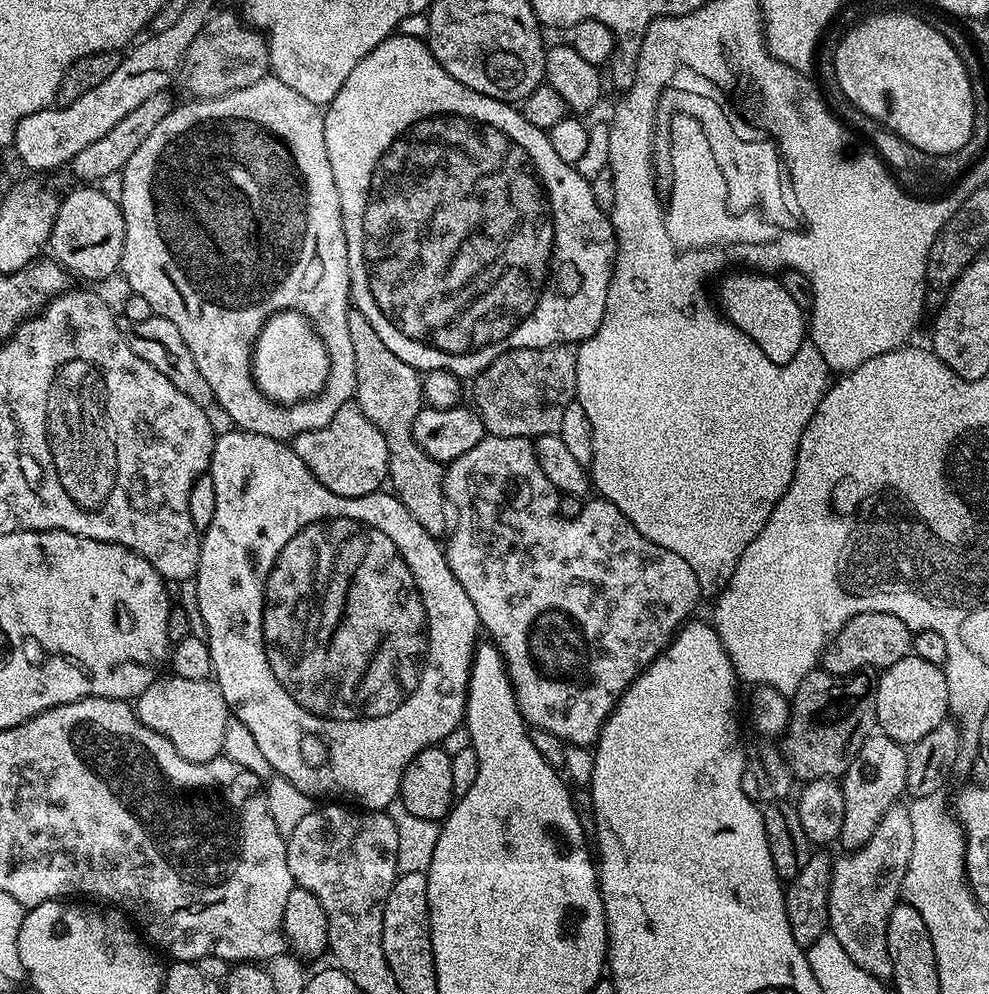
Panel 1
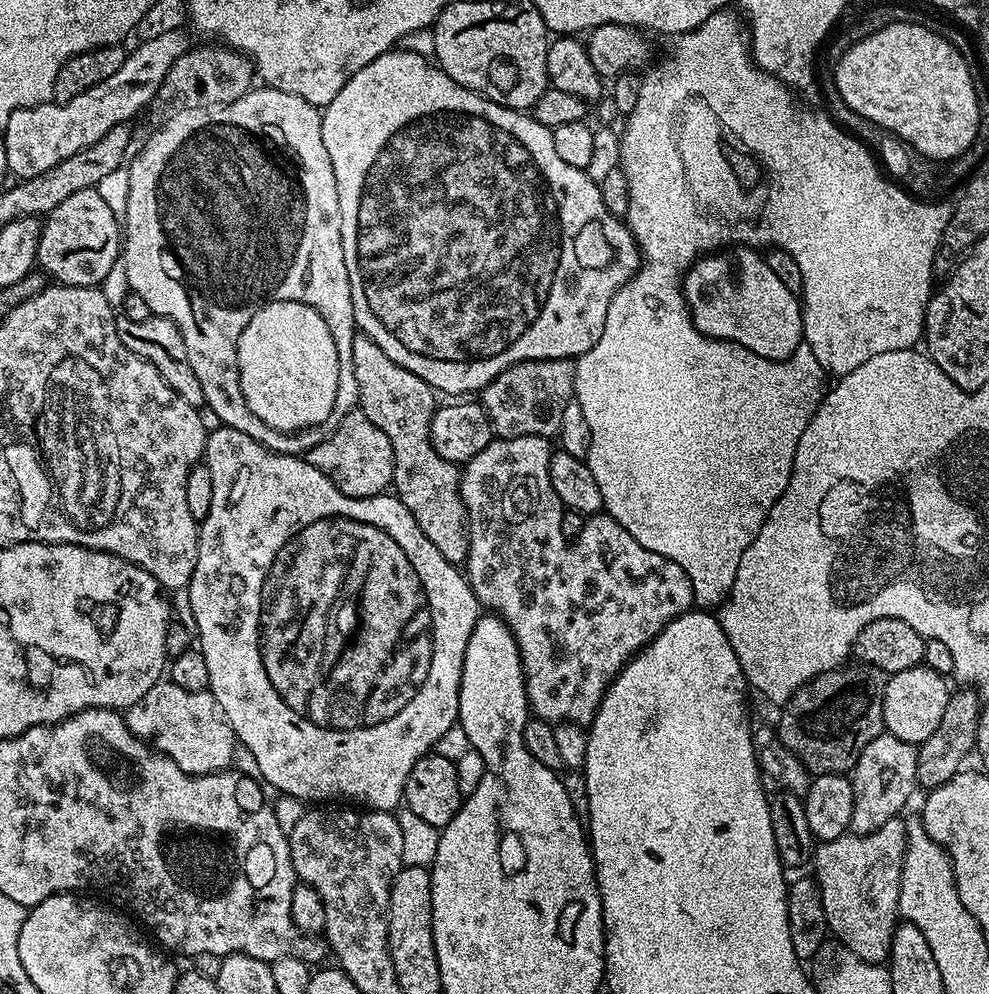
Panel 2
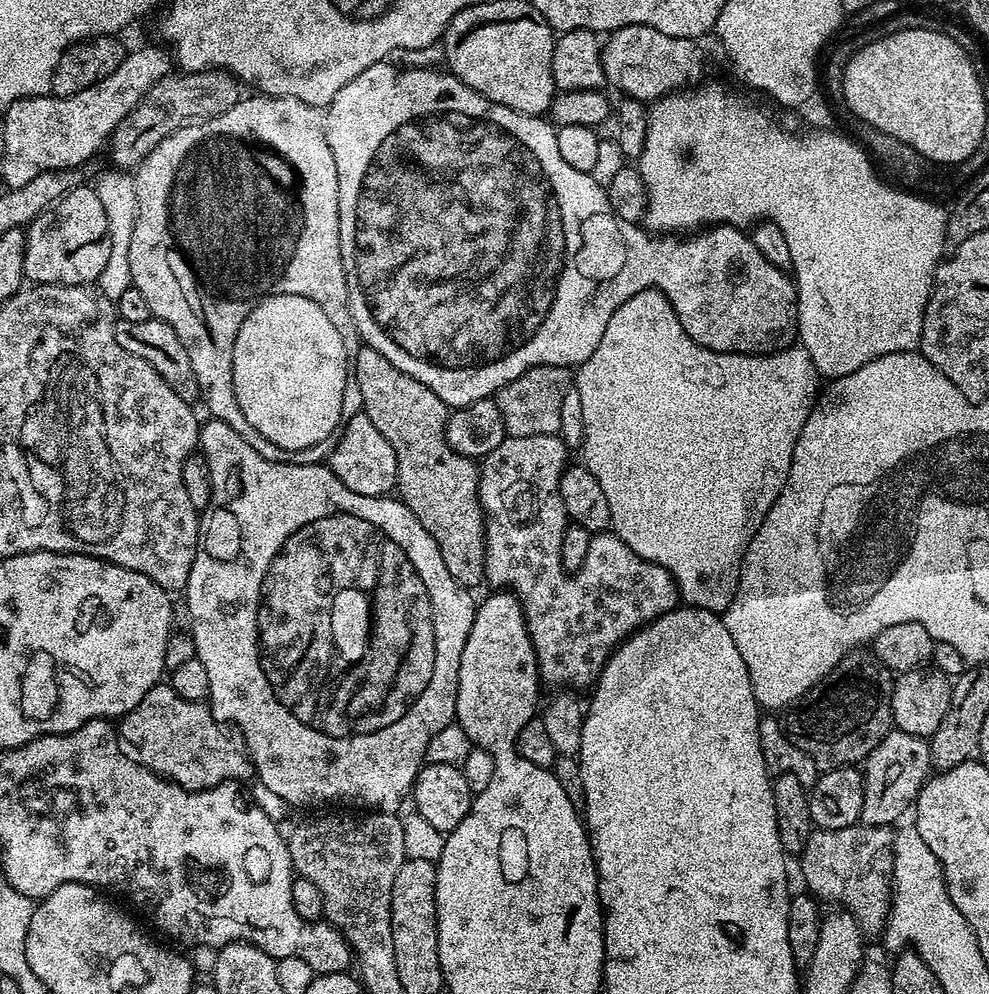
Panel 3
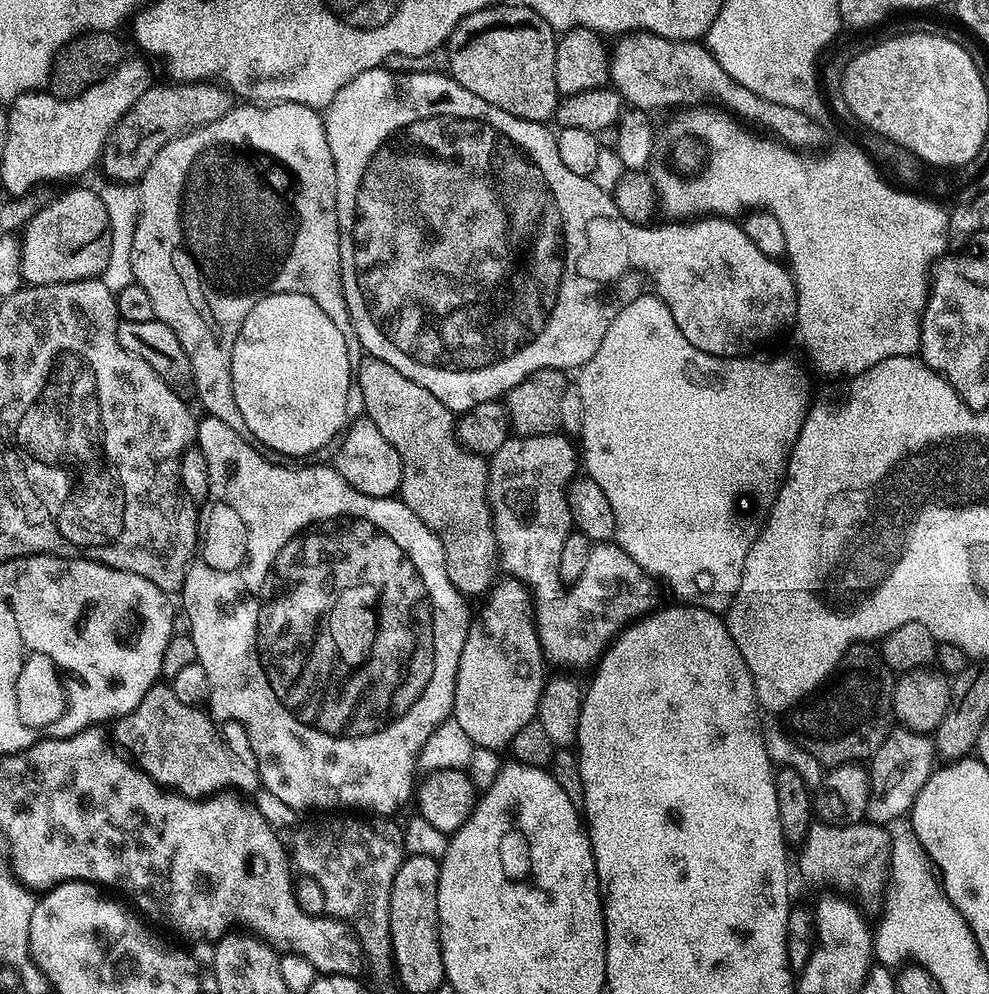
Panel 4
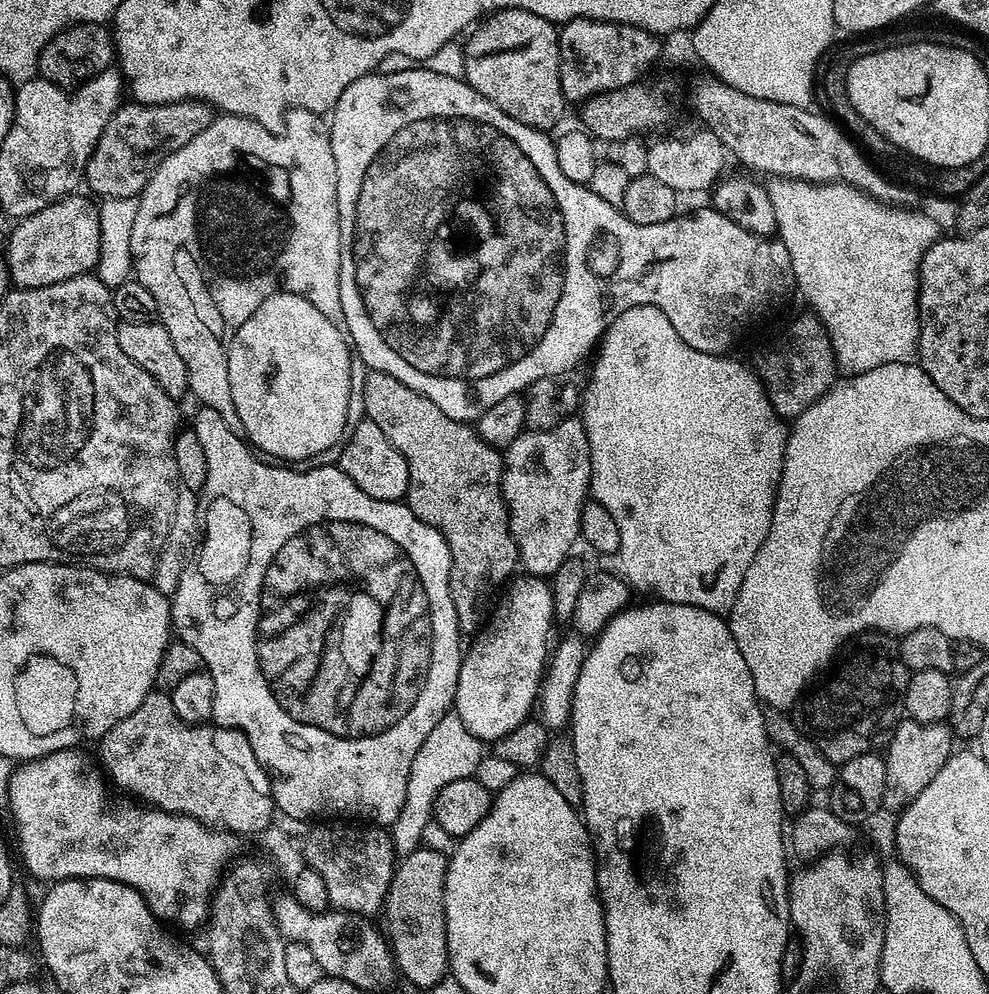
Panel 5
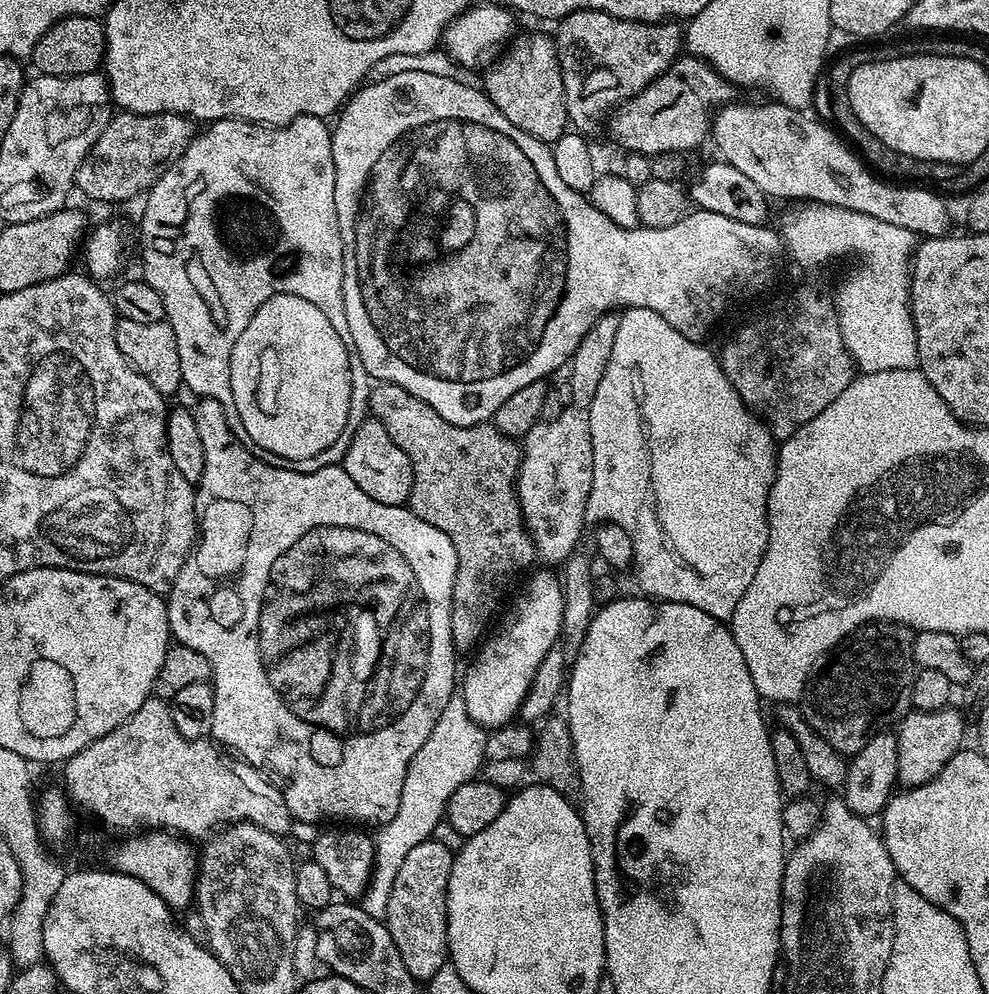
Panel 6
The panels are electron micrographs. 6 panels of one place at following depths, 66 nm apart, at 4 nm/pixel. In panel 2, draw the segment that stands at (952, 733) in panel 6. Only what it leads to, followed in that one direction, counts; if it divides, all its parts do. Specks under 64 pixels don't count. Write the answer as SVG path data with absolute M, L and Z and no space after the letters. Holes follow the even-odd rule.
M887 730L880 733L870 746L858 754L858 762L852 767L850 779L854 790L854 814L851 831L857 836L865 836L885 822L897 819L900 811L908 804L912 791L917 791L916 775L918 774L918 748L915 744L902 742L894 738Z

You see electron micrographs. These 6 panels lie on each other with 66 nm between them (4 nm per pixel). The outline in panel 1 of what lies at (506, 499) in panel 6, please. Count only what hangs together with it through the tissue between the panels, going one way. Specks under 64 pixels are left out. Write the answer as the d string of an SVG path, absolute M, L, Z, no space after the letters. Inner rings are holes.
M355 310L349 311L346 323L350 326L350 343L354 346L354 374L356 375L354 402L362 410L362 414L366 414L366 418L370 418L370 422L374 422L374 426L378 426L378 430L382 430L382 438L386 438L387 483L390 488L392 484L391 491L400 499L402 506L406 506L406 510L410 510L410 518L414 518L414 522L418 522L418 526L422 526L422 530L426 530L431 536L443 537L450 524L450 508L444 498L445 465L429 458L422 450L422 446L418 446L418 442L414 442L412 433L414 418L418 418L421 408L426 404L421 373L417 372L415 368L411 368L406 362L402 362L402 358L398 358L398 354L393 354L382 343L382 338L378 338L378 334L374 334L374 326L370 326L370 322L366 322L366 314Z

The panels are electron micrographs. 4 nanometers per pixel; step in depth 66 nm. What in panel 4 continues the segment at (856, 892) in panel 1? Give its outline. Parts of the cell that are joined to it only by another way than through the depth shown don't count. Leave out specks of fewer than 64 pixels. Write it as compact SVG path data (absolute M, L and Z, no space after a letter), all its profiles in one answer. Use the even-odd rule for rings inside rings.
M814 822L799 848L800 872L812 884L841 884L853 888L860 896L879 897L888 883L892 840L887 827L871 822L846 826Z

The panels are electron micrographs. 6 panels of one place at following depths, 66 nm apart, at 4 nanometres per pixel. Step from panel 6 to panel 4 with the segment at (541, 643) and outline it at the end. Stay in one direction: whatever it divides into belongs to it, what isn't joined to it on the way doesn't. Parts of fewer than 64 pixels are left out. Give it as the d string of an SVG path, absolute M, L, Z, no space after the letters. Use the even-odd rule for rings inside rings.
M511 578L497 579L484 602L480 617L477 620L475 617L469 623L466 642L462 646L452 711L458 726L466 730L475 747L500 750L503 749L503 744L504 747L511 745L514 734L518 734L522 726L537 719L539 698L546 681L546 657L540 647L540 636L536 632L536 609L528 585Z

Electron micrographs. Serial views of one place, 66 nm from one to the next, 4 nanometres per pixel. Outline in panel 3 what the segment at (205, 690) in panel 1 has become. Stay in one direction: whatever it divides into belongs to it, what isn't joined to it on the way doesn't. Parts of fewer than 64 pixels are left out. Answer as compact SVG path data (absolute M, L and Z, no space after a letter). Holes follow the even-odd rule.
M161 682L148 691L146 698L142 698L142 702L134 706L134 710L122 717L118 724L118 735L135 753L139 763L145 764L150 771L157 772L173 784L180 784L189 792L200 792L203 788L217 788L225 782L244 782L244 779L248 775L251 777L254 772L251 760L244 762L245 753L239 747L236 749L220 728L223 728L221 721L212 715L212 709L207 703L182 698L172 689L171 683Z

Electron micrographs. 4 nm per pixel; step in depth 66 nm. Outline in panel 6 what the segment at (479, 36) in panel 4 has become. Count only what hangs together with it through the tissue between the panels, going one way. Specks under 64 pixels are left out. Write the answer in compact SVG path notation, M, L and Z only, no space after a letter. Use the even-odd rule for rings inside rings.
M524 32L519 36L520 33L507 49L509 52L504 61L493 63L487 69L489 72L484 76L482 91L499 112L506 114L506 118L518 126L518 130L551 146L570 128L556 41L544 32Z

